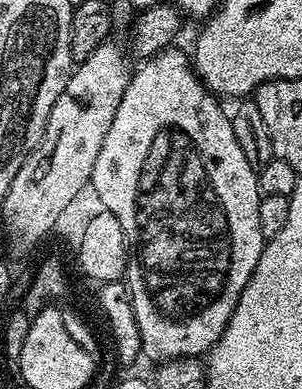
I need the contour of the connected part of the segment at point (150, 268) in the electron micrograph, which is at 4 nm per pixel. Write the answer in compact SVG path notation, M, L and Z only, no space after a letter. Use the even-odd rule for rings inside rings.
M169 48L145 57L134 73L126 92L122 96L122 104L118 104L118 112L114 112L114 124L110 124L110 132L106 132L106 140L102 140L102 152L98 152L98 160L94 160L94 172L90 183L100 197L99 205L110 211L122 224L124 238L128 242L131 257L128 259L126 285L129 298L133 304L134 318L141 332L141 348L143 357L167 360L169 358L195 358L207 355L222 336L234 308L238 304L238 296L242 288L250 280L254 268L264 251L265 236L258 224L258 204L262 197L257 167L246 160L242 148L238 148L238 140L234 140L234 128L229 111L220 107L221 99L211 90L204 87L195 69L190 65L190 58L177 48Z

